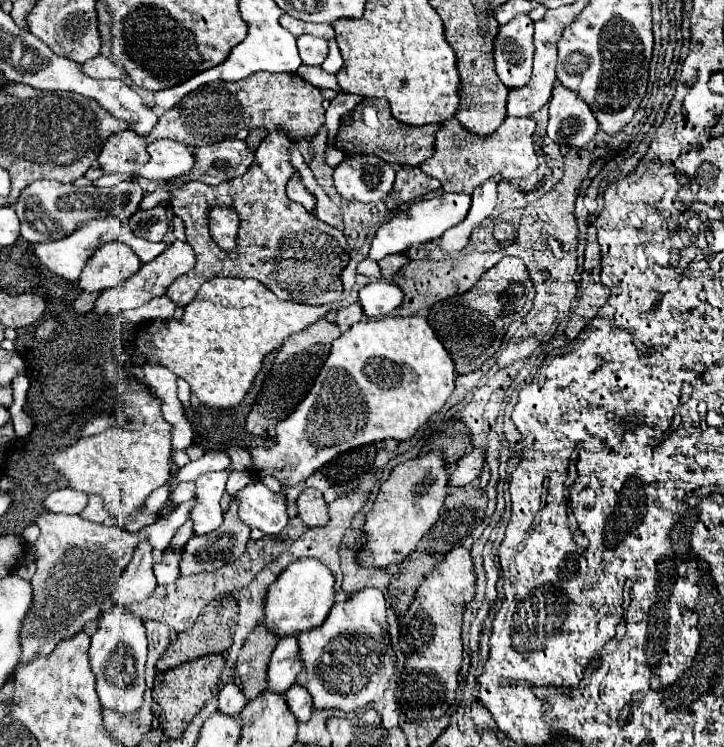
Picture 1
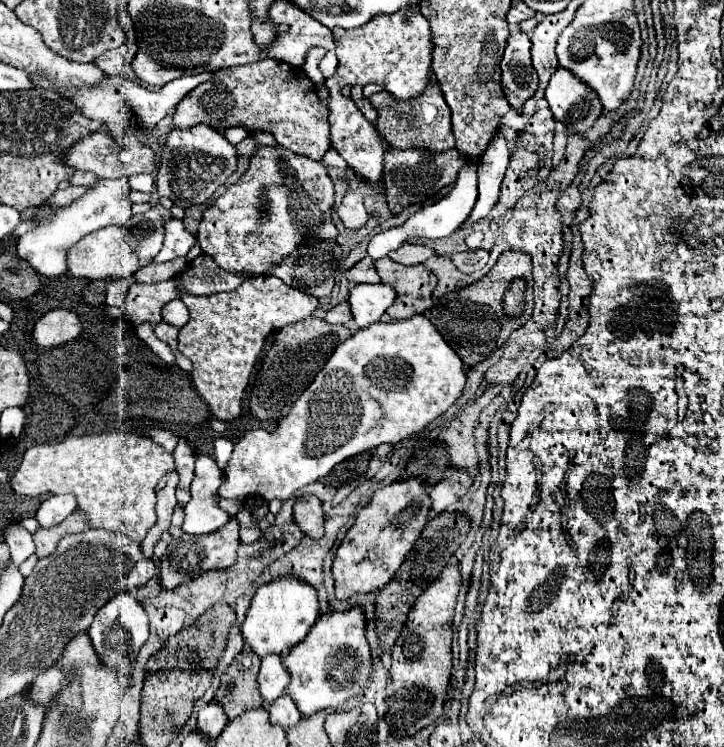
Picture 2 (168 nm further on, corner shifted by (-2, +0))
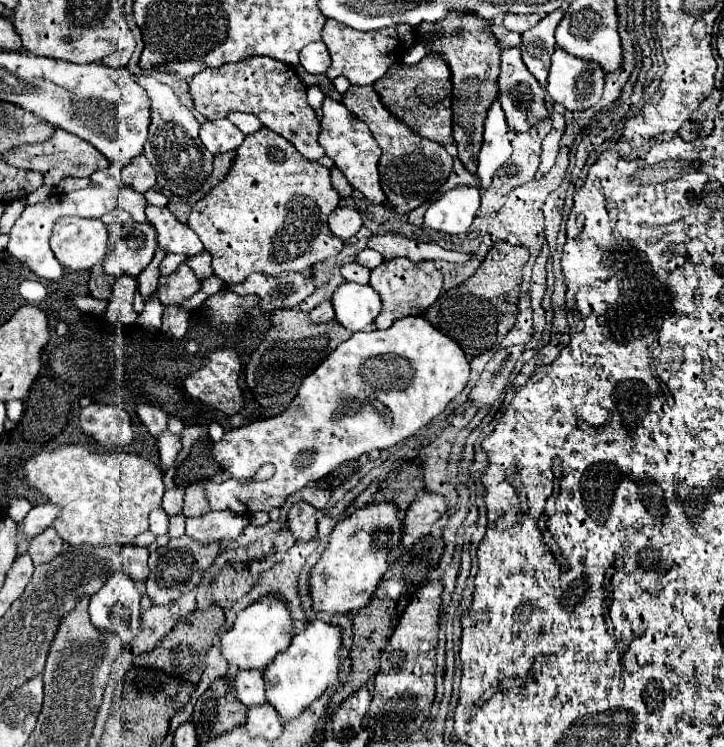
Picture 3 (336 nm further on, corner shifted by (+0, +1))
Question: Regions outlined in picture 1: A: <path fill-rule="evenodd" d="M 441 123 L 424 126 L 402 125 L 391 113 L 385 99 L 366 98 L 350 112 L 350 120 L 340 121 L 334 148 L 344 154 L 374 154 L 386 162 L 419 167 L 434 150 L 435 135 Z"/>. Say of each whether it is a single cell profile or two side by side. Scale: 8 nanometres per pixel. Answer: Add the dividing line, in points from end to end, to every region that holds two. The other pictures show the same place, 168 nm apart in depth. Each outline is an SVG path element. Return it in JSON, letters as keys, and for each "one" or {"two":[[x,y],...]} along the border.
{"A":"one"}

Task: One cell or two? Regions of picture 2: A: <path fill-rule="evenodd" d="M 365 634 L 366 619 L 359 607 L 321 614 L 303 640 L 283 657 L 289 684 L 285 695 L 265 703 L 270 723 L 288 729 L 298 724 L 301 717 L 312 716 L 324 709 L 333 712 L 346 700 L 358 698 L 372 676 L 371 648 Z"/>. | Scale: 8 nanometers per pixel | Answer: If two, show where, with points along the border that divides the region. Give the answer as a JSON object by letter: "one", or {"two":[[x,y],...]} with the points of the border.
{"A":{"two":[[285,695],[295,703],[295,707],[302,716]]}}

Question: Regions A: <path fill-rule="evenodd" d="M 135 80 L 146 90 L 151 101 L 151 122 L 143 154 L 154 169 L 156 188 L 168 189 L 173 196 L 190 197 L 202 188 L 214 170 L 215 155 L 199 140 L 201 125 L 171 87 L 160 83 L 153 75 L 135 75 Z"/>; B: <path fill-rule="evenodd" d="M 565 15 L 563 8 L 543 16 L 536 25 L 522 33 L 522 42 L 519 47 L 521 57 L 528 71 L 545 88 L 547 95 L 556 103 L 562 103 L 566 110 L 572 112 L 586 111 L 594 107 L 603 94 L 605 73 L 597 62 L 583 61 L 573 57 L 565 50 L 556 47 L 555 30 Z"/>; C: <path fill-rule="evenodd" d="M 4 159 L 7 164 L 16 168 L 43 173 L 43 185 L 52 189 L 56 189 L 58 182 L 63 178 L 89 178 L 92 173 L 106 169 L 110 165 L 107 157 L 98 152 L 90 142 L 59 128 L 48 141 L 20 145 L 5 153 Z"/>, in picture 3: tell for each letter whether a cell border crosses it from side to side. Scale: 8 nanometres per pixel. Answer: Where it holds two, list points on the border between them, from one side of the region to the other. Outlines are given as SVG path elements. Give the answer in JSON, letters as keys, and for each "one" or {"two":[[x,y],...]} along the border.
{"A":"one","B":{"two":[[556,47],[551,53],[545,88]]},"C":"one"}

